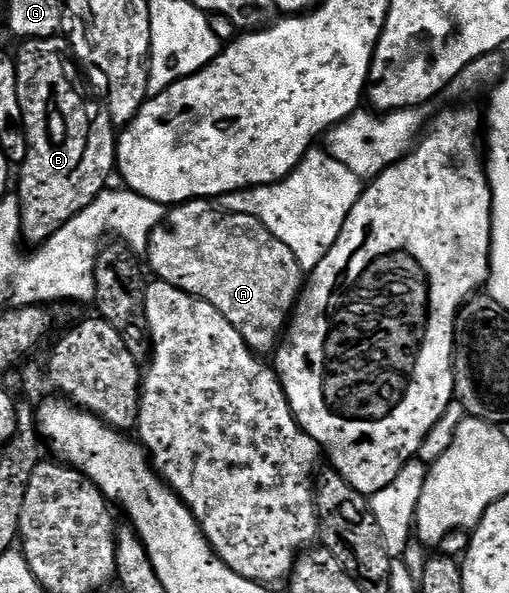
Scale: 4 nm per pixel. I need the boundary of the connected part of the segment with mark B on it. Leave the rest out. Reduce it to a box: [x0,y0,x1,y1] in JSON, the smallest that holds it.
[16,37,116,244]

